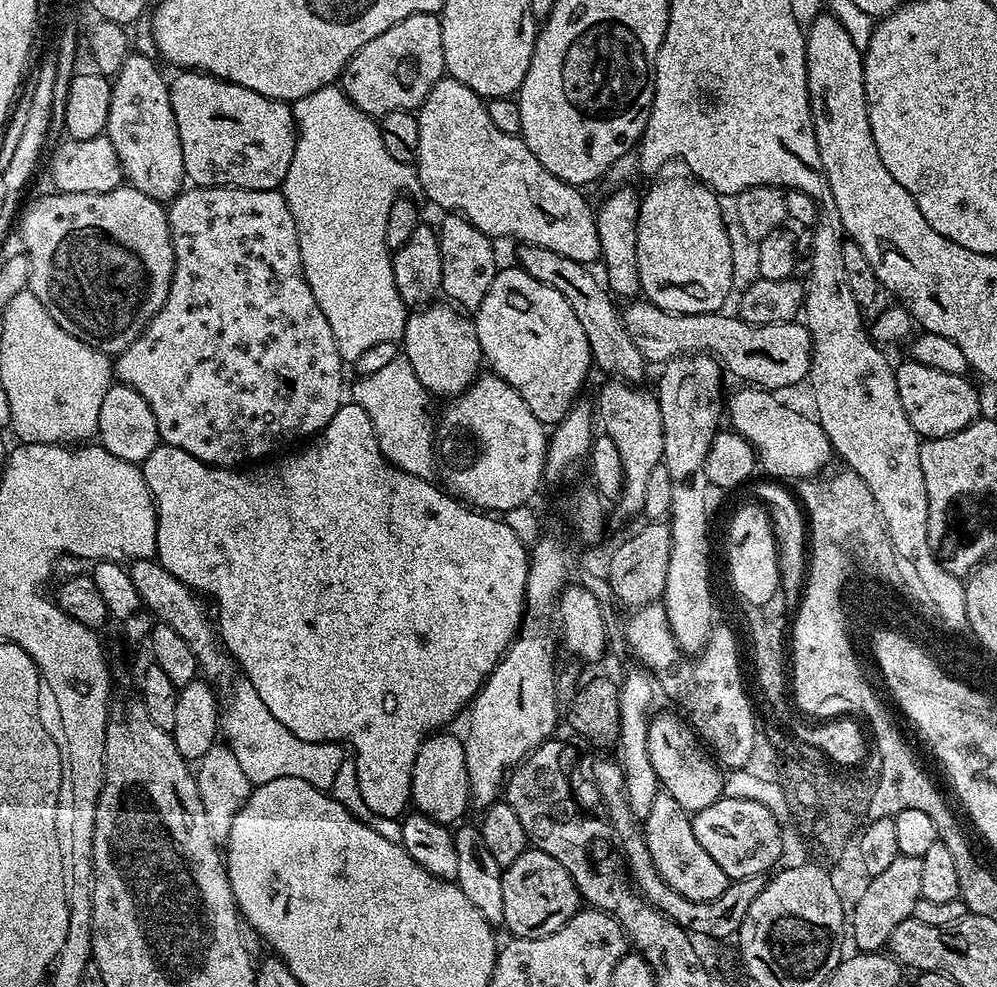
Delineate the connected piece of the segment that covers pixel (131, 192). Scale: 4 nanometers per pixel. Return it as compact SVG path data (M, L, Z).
M131 186L106 190L102 194L74 194L73 192L53 191L51 195L34 201L26 210L24 208L18 220L20 240L24 243L25 249L23 248L23 251L28 258L27 291L33 292L38 298L38 302L42 302L42 306L46 306L50 318L54 318L54 322L58 322L58 326L62 326L62 330L66 330L66 334L74 334L74 338L94 346L109 358L115 357L117 354L127 350L139 338L140 333L158 314L158 310L166 302L166 298L170 294L170 282L174 274L174 246L170 238L168 209L161 201L146 198L146 194L142 194L142 190Z

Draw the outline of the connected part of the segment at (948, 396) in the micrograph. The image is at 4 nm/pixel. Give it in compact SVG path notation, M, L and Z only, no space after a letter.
M911 358L905 361L905 364L895 365L898 398L902 398L902 410L906 410L906 418L910 418L910 426L914 426L917 436L941 440L970 426L981 415L980 396L967 375L946 374L930 366L922 366Z

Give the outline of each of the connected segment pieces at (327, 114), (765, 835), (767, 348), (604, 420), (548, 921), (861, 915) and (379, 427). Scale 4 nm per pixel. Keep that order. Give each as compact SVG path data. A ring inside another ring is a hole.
M327 84L314 90L314 94L306 94L306 98L291 101L291 106L292 116L296 119L296 145L294 146L294 158L290 162L290 170L286 170L282 191L290 206L290 214L294 214L302 270L310 286L310 294L314 294L314 302L318 302L322 314L326 314L326 322L330 322L330 330L334 330L334 342L338 346L341 360L355 362L362 354L366 354L366 350L370 350L370 346L378 346L378 342L400 342L404 339L404 327L408 321L409 309L400 300L398 286L394 286L392 252L386 242L386 218L390 218L392 203L401 195L400 183L403 182L404 175L410 172L410 168L409 165L394 162L394 158L390 158L382 142L379 123L373 117L366 115L358 106L354 106L354 102L350 102L343 88L336 84Z
M724 795L692 816L694 838L698 838L702 850L706 850L706 854L710 854L710 858L722 866L729 881L764 876L781 863L780 851L784 848L784 836L780 828L781 821L766 806L756 801Z
M645 300L631 301L624 308L621 316L627 333L638 347L639 353L645 361L657 364L667 363L676 356L683 354L707 354L720 361L721 369L732 376L737 376L740 382L765 390L780 390L776 388L792 388L795 384L808 380L808 371L812 365L812 336L808 333L808 326L803 322L791 324L771 324L770 326L754 326L741 320L739 315L724 316L723 311L707 312L682 316L662 310Z
M613 379L600 392L600 408L598 404L598 424L603 435L614 441L622 457L622 474L624 485L619 500L614 508L620 516L640 516L646 502L646 485L654 466L664 459L664 439L662 438L662 410L655 395L644 386L632 382Z
M529 850L523 852L509 868L504 869L502 878L503 927L512 931L517 940L542 938L554 934L581 907L580 891L574 886L570 874L562 862L554 862L550 854Z
M896 856L882 874L871 877L862 898L850 908L850 936L861 952L878 952L887 945L890 934L898 922L912 919L912 911L920 901L922 890L922 862L918 856Z
M398 354L387 366L374 370L374 374L366 374L357 379L357 384L350 388L351 403L362 406L370 417L370 426L374 426L374 434L382 454L396 468L406 470L406 474L414 474L414 478L435 481L438 476L436 459L436 425L434 412L432 416L433 397L418 382L418 374L414 374L414 366L410 366L403 354Z

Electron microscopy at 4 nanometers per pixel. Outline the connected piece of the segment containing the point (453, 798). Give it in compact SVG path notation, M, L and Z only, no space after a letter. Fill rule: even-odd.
M448 730L433 732L432 735L422 741L418 754L414 758L412 794L410 797L411 807L419 815L430 818L434 822L445 826L456 826L467 817L464 815L470 812L469 792L470 778L466 778L466 750L464 749L463 739L459 735L451 736Z

